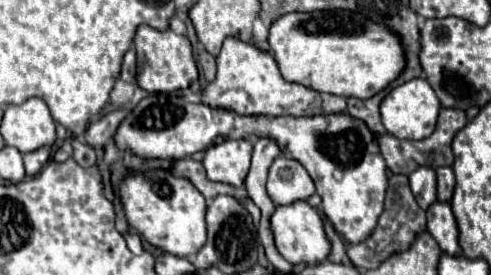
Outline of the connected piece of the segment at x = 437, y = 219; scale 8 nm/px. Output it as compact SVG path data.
M435 202L427 210L427 230L437 240L439 248L449 256L461 256L459 230L451 206L447 202Z

